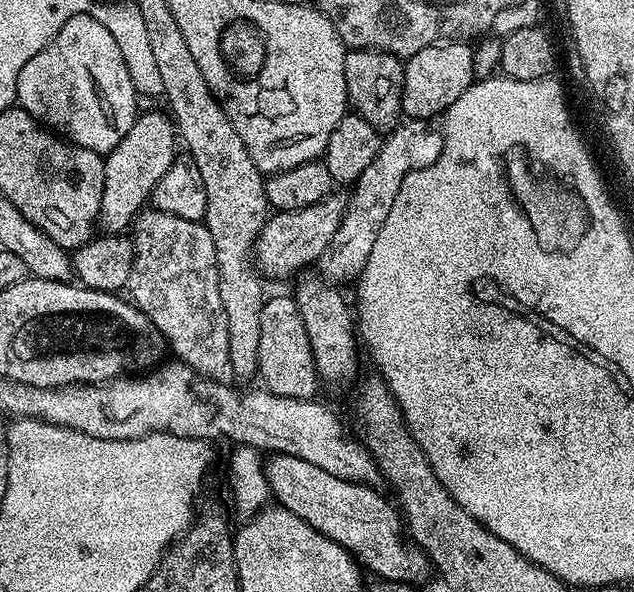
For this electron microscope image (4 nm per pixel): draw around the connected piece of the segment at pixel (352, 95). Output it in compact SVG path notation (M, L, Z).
M348 49L345 56L345 88L350 109L359 114L373 128L390 132L399 125L403 113L404 59L380 50Z

